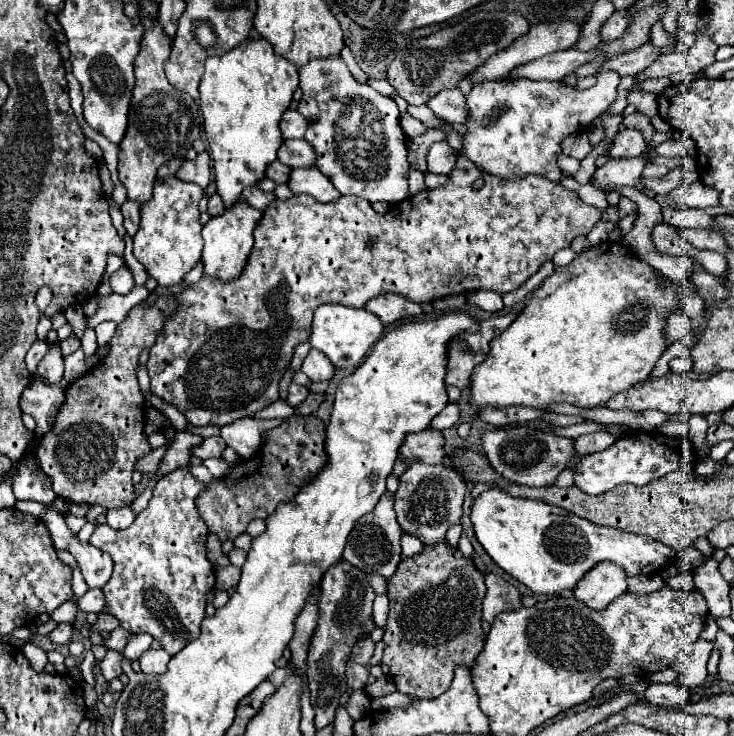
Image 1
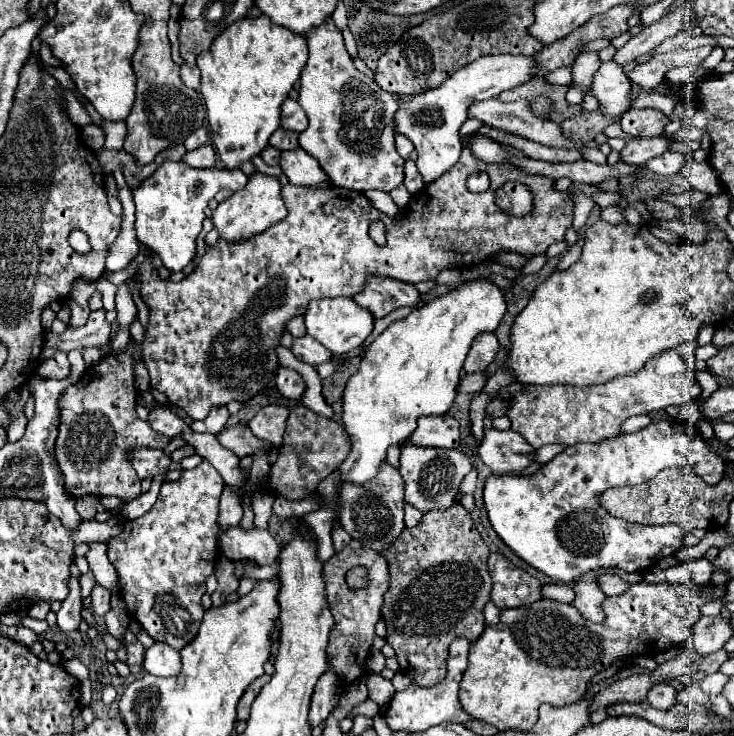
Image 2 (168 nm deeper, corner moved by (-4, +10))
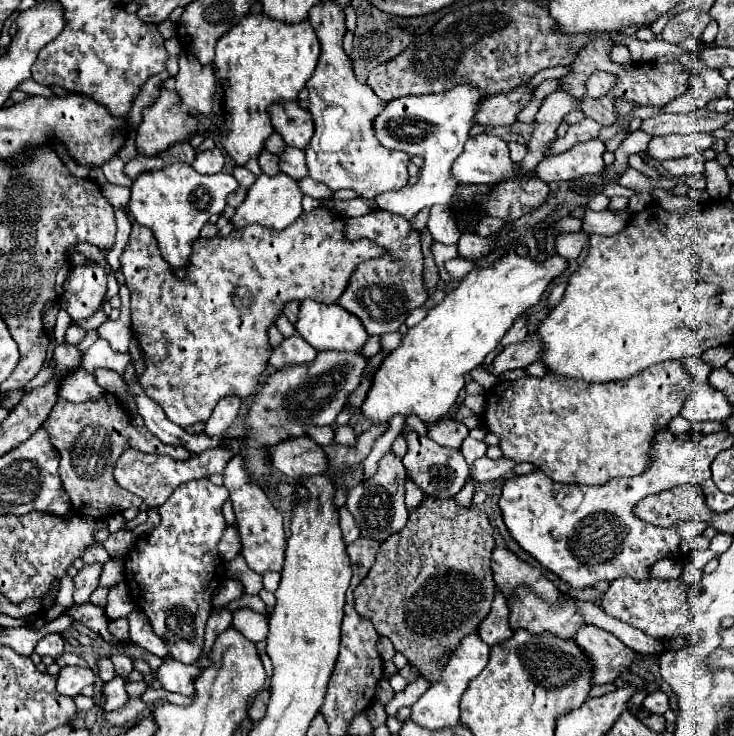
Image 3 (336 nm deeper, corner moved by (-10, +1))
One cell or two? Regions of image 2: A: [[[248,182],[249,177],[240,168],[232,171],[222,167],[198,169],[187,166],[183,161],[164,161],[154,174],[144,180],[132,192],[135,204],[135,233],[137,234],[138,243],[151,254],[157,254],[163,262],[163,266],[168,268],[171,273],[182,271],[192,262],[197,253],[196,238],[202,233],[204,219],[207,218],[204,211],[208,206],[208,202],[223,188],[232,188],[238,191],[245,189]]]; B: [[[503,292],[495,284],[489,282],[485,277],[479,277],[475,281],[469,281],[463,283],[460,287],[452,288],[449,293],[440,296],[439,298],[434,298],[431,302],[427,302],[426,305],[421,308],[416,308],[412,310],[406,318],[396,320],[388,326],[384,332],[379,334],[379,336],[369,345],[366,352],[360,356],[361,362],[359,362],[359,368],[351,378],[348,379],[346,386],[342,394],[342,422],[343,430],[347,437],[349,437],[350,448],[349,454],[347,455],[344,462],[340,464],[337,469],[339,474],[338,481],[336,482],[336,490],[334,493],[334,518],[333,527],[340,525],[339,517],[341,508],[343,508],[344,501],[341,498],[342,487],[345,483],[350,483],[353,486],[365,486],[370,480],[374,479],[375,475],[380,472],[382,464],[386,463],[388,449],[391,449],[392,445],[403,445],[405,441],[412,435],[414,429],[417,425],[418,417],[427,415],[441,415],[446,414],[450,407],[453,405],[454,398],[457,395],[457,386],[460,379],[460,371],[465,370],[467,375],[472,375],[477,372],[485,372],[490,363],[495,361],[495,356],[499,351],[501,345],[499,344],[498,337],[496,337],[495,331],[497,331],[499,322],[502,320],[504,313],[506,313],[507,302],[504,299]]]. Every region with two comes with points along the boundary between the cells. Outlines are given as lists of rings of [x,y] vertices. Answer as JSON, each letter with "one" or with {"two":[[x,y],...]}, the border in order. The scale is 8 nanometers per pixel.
{"A":"one","B":{"two":[[494,331],[482,331],[473,340],[463,359],[463,368]]}}

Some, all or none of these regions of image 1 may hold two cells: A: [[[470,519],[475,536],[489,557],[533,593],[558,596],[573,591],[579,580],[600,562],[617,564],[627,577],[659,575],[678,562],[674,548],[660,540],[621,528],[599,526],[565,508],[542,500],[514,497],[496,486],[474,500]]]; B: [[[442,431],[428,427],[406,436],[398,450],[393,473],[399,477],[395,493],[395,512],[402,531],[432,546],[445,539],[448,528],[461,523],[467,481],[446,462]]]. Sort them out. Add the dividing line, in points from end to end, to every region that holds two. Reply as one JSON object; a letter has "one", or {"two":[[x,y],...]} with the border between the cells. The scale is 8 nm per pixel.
{"A":"one","B":{"two":[[445,462],[436,464],[413,462],[398,476]]}}

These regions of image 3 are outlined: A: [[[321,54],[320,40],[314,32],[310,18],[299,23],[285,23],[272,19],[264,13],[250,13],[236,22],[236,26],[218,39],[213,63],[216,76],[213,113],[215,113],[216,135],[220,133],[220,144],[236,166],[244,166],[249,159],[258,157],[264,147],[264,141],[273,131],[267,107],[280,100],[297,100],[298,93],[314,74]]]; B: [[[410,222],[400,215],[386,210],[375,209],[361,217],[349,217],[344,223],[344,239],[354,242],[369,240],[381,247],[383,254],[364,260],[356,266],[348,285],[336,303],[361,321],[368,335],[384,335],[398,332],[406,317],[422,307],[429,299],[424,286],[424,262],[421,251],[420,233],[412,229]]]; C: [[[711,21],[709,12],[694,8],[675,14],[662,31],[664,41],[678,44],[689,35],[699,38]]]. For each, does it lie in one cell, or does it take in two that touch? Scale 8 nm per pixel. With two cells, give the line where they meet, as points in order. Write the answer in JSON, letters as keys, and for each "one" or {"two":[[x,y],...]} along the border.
{"A":"one","B":"one","C":"one"}

